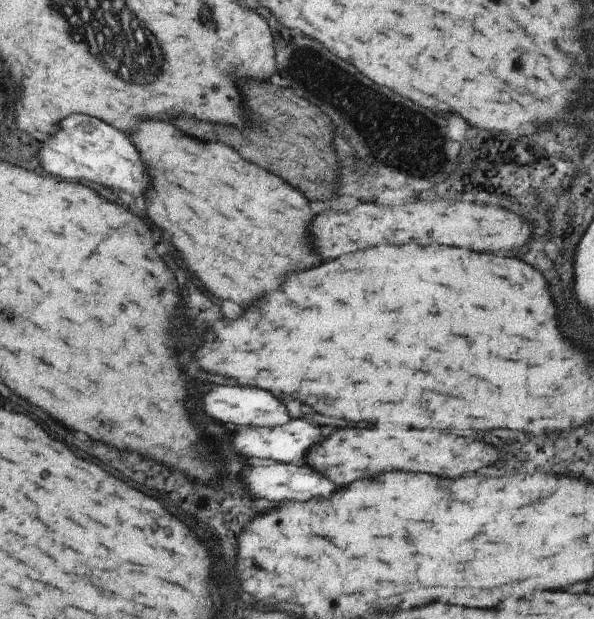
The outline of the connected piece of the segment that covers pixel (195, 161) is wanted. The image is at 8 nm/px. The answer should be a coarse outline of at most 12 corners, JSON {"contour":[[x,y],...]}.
{"contour":[[167,122],[129,140],[147,216],[247,308],[319,264],[307,200]]}

